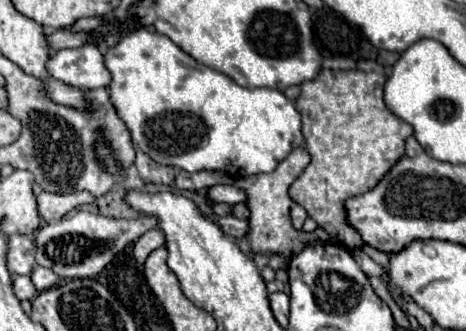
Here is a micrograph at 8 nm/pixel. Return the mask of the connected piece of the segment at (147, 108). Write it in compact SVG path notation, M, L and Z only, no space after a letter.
M148 29L128 33L104 53L104 63L112 75L112 81L108 85L110 103L114 105L118 117L126 123L132 143L160 165L178 167L188 173L224 171L232 177L248 177L274 171L276 165L284 157L288 157L292 149L304 143L300 133L300 115L294 103L284 97L282 91L266 87L240 87L228 75L192 59L166 35Z

